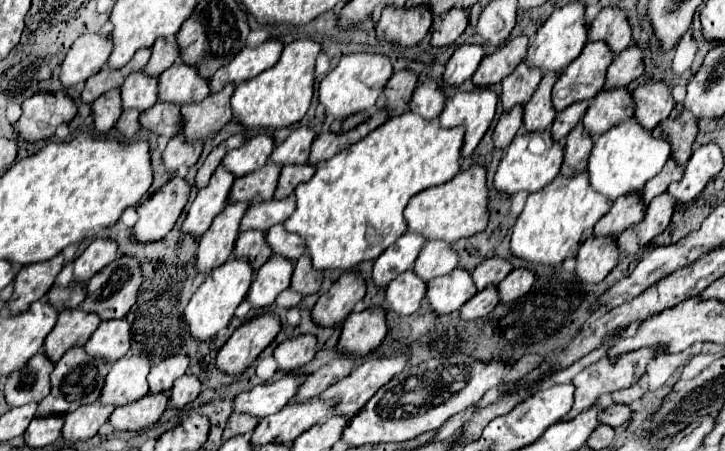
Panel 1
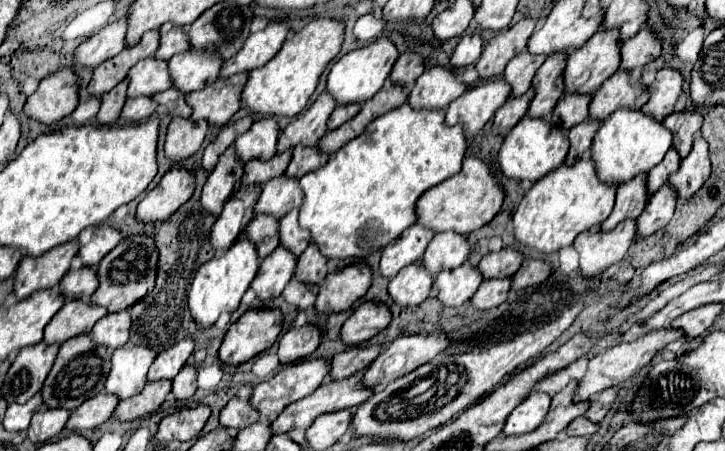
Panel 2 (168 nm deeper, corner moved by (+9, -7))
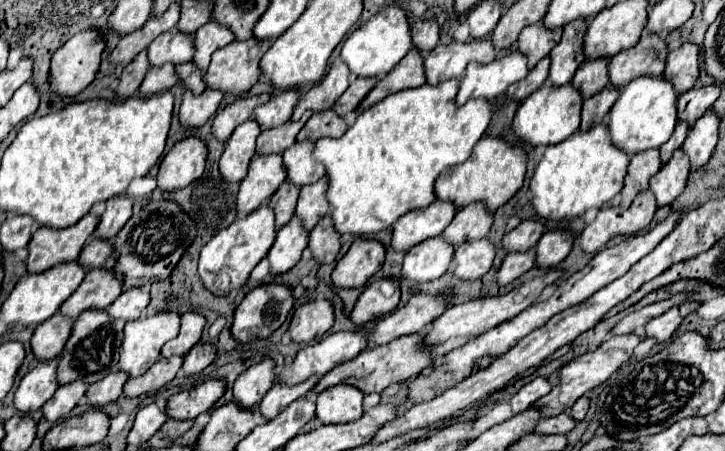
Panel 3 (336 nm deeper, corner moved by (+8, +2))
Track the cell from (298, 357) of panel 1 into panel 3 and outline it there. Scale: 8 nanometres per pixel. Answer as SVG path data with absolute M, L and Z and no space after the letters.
M314 299L294 311L290 323L292 341L308 343L322 337L334 325L334 307L326 299Z

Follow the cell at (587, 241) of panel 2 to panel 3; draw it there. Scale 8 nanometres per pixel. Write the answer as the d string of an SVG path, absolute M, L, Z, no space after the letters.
M642 191L628 209L620 205L604 205L580 235L580 245L588 253L600 251L612 237L630 235L646 229L658 209L652 191Z

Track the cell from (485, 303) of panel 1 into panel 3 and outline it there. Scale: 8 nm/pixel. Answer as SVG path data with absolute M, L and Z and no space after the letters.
M530 249L524 253L508 253L502 267L498 269L496 281L498 281L498 285L508 285L510 281L518 279L534 265L536 265L536 249Z

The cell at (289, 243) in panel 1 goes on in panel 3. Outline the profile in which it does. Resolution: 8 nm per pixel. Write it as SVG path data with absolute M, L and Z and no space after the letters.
M320 179L318 183L302 187L302 191L300 191L296 215L302 217L304 227L308 231L312 231L312 227L318 223L318 219L322 219L330 211L328 201L324 199L326 189L328 189L328 179Z

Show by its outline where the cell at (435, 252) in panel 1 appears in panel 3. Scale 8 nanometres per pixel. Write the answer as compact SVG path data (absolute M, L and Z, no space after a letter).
M476 201L456 213L452 223L444 229L442 237L454 245L460 245L468 239L482 239L488 235L492 223L494 211L490 211L484 201Z

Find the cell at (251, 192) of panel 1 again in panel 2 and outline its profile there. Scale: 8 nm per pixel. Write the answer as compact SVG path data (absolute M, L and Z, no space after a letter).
M291 150L275 154L271 160L261 162L261 160L251 160L251 164L245 166L241 186L251 186L251 184L265 184L267 180L281 176L291 160Z

